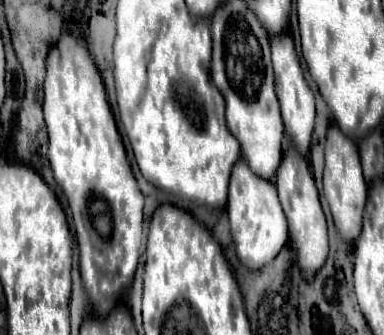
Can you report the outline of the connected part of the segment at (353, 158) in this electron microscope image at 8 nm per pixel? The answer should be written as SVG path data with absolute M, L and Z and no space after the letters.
M336 123L330 125L328 135L326 135L324 195L330 205L338 233L350 243L360 235L360 229L362 229L366 191L368 191L368 187L366 187L366 181L362 175L362 163L360 163L360 153L358 153L356 141L352 141L352 137L344 137L344 133L340 133L340 129L336 129Z

